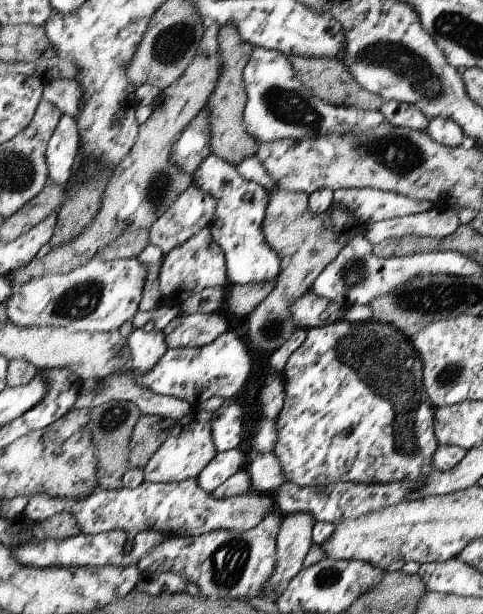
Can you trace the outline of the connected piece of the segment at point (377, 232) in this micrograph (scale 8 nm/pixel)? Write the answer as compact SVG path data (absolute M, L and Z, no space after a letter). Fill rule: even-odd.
M433 207L428 212L420 214L374 223L368 222L363 234L374 246L389 237L402 238L409 235L447 237L447 235L453 235L459 225L461 221L459 221L458 212L448 208Z

